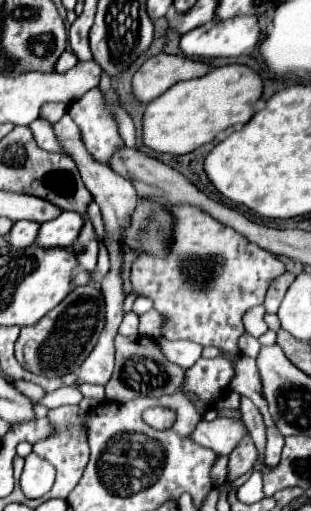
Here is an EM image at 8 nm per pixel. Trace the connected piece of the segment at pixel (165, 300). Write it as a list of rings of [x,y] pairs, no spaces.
[[[173,206],[173,214],[177,214],[177,246],[173,246],[173,254],[165,260],[147,254],[137,256],[131,282],[135,292],[149,296],[155,302],[155,310],[169,318],[163,338],[191,340],[201,346],[223,350],[221,358],[199,358],[193,368],[187,370],[187,384],[183,390],[199,396],[197,410],[203,414],[221,394],[227,394],[229,378],[233,378],[231,358],[239,352],[237,338],[243,330],[243,314],[263,304],[269,282],[283,274],[285,266],[267,250],[249,242],[233,228],[221,226],[221,222],[193,206]]]

